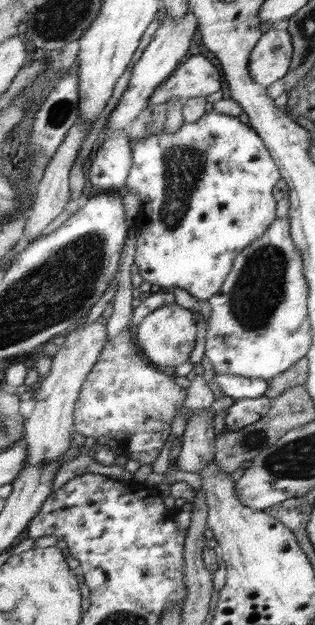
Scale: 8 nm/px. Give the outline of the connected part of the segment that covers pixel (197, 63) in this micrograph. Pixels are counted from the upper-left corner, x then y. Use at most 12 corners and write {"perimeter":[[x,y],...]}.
{"perimeter":[[202,54],[185,58],[151,96],[162,104],[222,88],[220,70]]}

